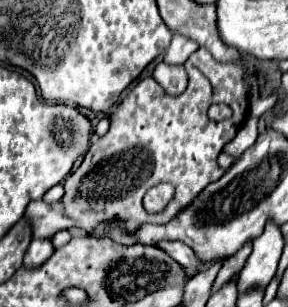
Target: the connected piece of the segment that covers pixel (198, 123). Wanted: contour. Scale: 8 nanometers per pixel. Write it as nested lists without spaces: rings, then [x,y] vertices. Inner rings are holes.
[[[200,47],[196,53],[192,53],[188,57],[186,69],[188,69],[190,83],[188,83],[186,91],[182,95],[176,95],[176,97],[168,95],[154,81],[154,77],[146,77],[146,79],[136,83],[136,87],[126,95],[126,99],[112,113],[112,123],[110,123],[108,133],[104,137],[100,137],[98,143],[96,141],[92,143],[92,147],[88,149],[84,161],[80,163],[80,167],[74,169],[68,175],[68,179],[64,181],[64,197],[60,201],[56,201],[56,203],[32,201],[28,205],[24,217],[32,219],[34,237],[52,237],[56,231],[70,229],[70,227],[80,227],[88,235],[92,235],[94,229],[100,223],[104,225],[104,223],[110,223],[110,221],[118,219],[120,223],[124,223],[124,227],[110,225],[106,235],[114,243],[130,245],[130,243],[136,243],[136,239],[130,237],[136,231],[136,227],[142,227],[144,223],[152,223],[152,225],[170,223],[172,219],[176,219],[176,215],[180,211],[184,211],[192,203],[192,199],[196,199],[206,189],[208,183],[218,181],[226,173],[218,165],[218,155],[224,149],[224,145],[234,139],[236,131],[246,121],[250,97],[248,97],[248,85],[246,85],[244,79],[250,73],[254,73],[254,65],[248,63],[246,59],[238,59],[236,63],[220,63],[210,55],[210,51],[206,47]],[[219,103],[226,104],[232,109],[232,117],[226,119],[226,121],[220,121],[220,123],[212,121],[208,117],[208,107]],[[158,183],[174,185],[176,187],[176,195],[174,195],[172,203],[162,213],[150,215],[142,207],[142,197],[150,187],[154,187]]]

